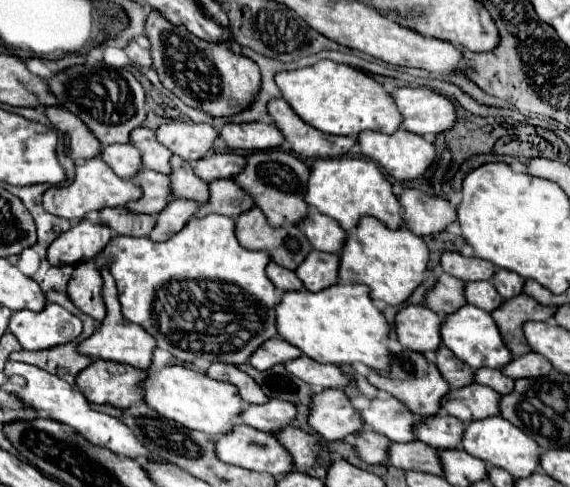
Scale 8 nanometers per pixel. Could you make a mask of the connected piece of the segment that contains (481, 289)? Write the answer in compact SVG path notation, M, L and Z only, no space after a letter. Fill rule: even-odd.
M486 280L466 282L464 284L464 296L466 296L466 302L468 304L474 304L474 306L486 310L486 312L496 310L504 302L504 298L500 298L500 294L498 294L498 304L496 304L496 290Z

